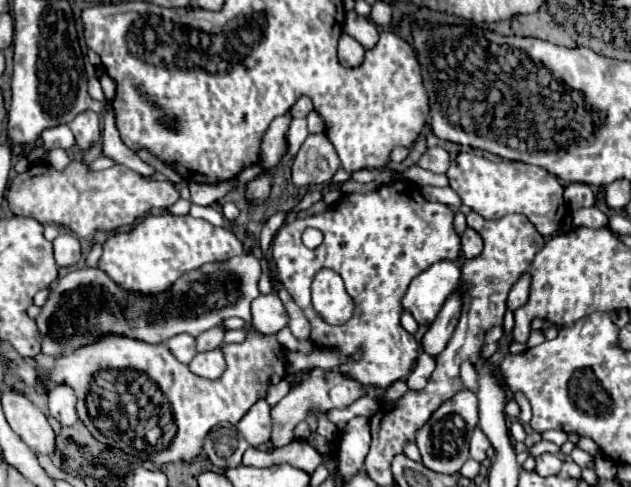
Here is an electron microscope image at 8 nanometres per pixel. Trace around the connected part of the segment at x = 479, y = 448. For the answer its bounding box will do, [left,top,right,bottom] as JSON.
[471,426,491,462]

